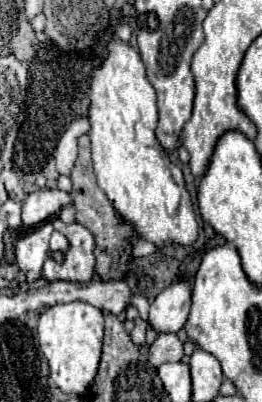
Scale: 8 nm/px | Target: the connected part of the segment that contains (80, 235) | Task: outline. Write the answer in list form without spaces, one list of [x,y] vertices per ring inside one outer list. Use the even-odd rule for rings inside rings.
[[[56,218],[52,224],[54,230],[62,232],[68,238],[70,250],[62,264],[54,260],[46,260],[44,278],[50,282],[56,280],[90,282],[94,276],[94,262],[96,262],[92,232],[82,224],[64,224],[60,218]]]

